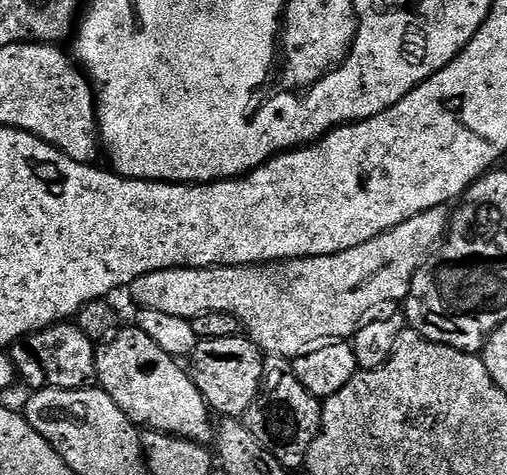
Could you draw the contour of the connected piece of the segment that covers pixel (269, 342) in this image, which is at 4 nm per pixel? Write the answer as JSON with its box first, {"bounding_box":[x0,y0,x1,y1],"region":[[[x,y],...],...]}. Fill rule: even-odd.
{"bounding_box":[128,206,452,358],"region":[[[443,206],[433,208],[432,210],[424,210],[420,214],[416,214],[416,218],[408,218],[408,222],[404,222],[400,226],[396,226],[392,230],[388,230],[384,234],[380,234],[376,238],[372,238],[372,242],[364,242],[364,246],[352,246],[352,250],[344,250],[336,254],[328,254],[327,256],[302,256],[299,260],[280,260],[273,264],[247,264],[240,268],[223,268],[215,266],[212,268],[169,268],[168,270],[160,270],[159,272],[149,272],[140,278],[136,278],[136,282],[132,282],[128,289],[128,295],[135,300],[142,310],[159,312],[160,314],[172,314],[176,318],[184,318],[185,320],[193,320],[195,316],[204,314],[205,312],[223,312],[224,314],[232,314],[242,323],[245,335],[253,340],[257,348],[262,349],[266,356],[285,356],[293,358],[302,355],[303,352],[321,345],[323,342],[346,342],[353,338],[358,331],[366,323],[368,317],[377,308],[382,308],[385,304],[401,305],[412,286],[412,278],[416,274],[416,270],[427,256],[442,243],[452,219],[452,212],[449,207]]]}

